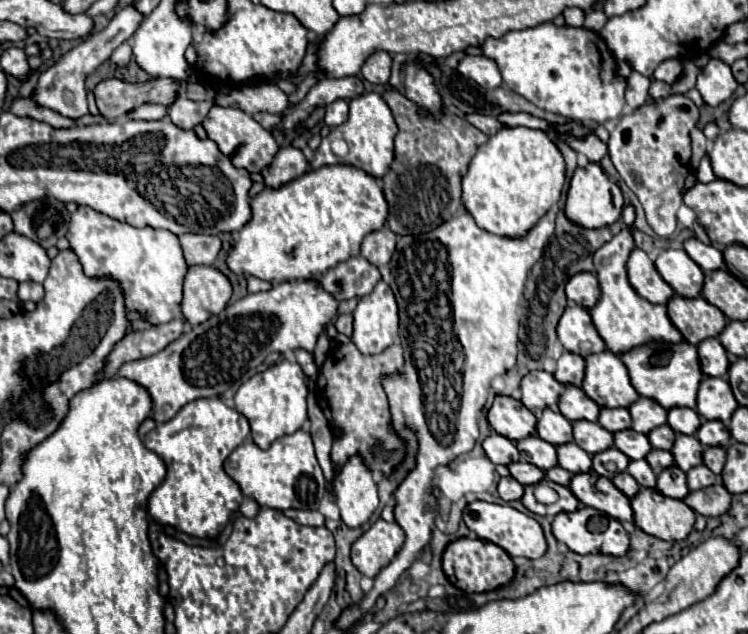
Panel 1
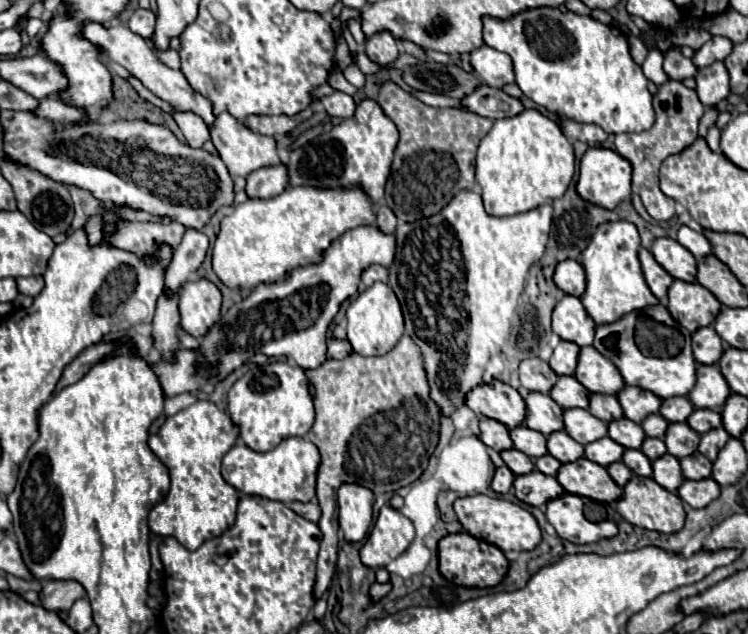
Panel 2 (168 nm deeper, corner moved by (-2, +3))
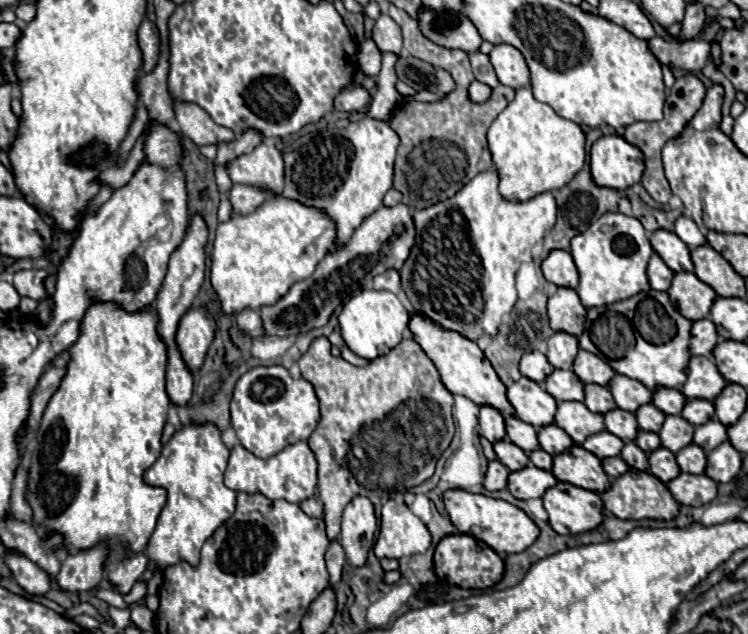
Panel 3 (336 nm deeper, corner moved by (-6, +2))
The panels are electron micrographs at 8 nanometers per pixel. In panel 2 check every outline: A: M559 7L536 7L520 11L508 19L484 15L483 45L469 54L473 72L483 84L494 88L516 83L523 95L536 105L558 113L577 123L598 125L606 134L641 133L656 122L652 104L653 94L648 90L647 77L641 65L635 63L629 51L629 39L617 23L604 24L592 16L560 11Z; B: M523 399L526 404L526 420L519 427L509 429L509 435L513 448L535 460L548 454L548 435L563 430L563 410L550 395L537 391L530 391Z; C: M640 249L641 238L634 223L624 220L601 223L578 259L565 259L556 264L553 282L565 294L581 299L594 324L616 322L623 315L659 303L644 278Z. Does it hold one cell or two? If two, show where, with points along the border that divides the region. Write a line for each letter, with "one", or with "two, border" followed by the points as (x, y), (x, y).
A: two, border (483, 44), (485, 43), (501, 50), (510, 57), (515, 82)
B: two, border (523, 424), (538, 430), (546, 438)
C: two, border (578, 259), (585, 274), (585, 288), (579, 298)

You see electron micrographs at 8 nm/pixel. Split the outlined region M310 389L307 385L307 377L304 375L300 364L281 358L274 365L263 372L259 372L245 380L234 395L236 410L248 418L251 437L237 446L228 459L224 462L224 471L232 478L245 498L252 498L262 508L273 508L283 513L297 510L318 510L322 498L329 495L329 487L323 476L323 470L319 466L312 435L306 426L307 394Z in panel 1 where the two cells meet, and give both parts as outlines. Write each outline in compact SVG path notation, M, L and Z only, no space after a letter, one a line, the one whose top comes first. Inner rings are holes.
M281 358L263 372L245 380L234 395L236 410L248 418L251 441L266 449L274 440L293 434L308 424L307 394L310 389L300 364Z
M307 427L285 434L266 449L251 439L237 446L224 462L224 471L232 478L245 498L252 498L262 508L273 508L283 513L297 510L318 510L322 498L329 495L329 487L319 466L312 435Z

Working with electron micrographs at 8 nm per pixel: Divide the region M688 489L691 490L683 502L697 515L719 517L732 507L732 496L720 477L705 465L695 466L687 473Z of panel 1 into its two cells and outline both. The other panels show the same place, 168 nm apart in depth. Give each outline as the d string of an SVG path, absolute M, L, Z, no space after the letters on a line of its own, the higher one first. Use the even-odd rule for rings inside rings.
M705 465L695 466L687 473L688 489L691 491L702 490L719 482L720 477L712 473Z
M719 480L708 488L690 491L683 502L686 502L697 515L719 517L727 514L732 507L732 496Z

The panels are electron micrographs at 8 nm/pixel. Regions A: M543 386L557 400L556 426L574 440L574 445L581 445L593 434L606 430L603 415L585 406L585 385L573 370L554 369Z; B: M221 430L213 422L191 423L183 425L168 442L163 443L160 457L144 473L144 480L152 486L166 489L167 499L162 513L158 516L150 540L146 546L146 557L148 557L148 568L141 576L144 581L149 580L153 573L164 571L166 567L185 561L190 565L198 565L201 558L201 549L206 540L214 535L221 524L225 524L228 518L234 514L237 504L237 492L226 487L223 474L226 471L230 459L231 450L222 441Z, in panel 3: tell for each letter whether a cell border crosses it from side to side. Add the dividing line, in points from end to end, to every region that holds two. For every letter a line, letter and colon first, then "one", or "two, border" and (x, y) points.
A: two, border (557, 403), (566, 400), (581, 401), (583, 403)
B: one

